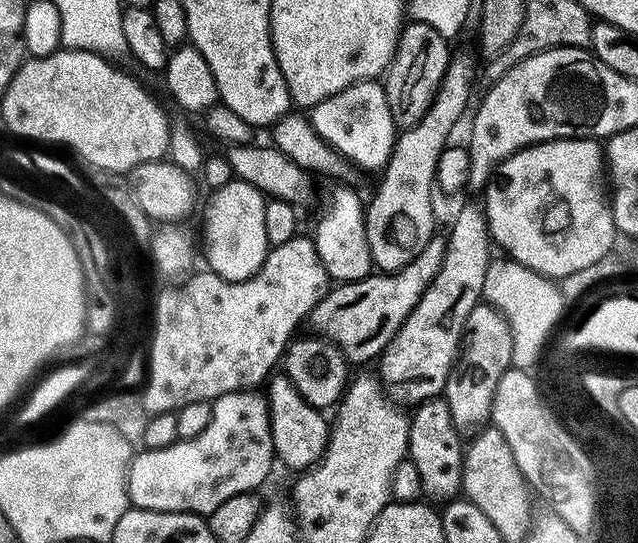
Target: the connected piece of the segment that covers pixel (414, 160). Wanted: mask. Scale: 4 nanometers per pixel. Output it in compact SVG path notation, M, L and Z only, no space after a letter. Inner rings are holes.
M455 53L451 57L448 68L444 72L444 80L428 108L424 112L424 120L412 128L401 131L394 140L394 150L390 153L390 158L386 162L386 169L381 171L380 178L382 183L378 186L378 191L374 194L371 202L365 203L365 222L368 248L371 252L373 265L382 272L395 272L402 270L436 236L434 230L434 202L430 197L436 193L436 179L440 174L440 163L443 161L443 150L447 148L452 138L452 128L456 125L456 120L461 118L461 113L468 101L468 96L476 82L476 73L474 74L474 58L470 54Z

